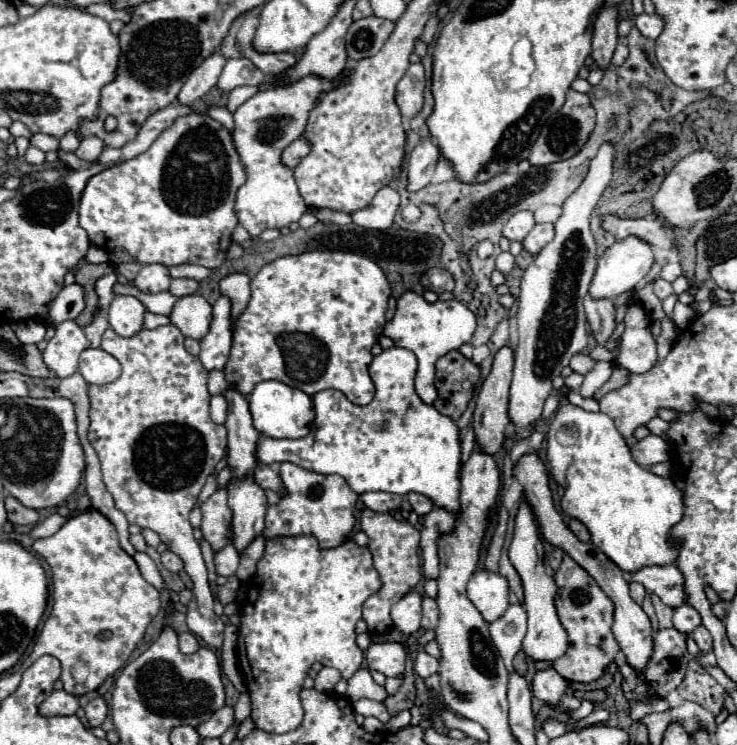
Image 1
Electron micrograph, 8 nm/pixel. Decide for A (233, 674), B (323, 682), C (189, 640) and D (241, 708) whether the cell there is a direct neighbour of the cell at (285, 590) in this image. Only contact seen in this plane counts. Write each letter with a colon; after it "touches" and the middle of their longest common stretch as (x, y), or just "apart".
A: touches (236, 660)
B: touches (334, 667)
C: apart
D: touches (250, 701)

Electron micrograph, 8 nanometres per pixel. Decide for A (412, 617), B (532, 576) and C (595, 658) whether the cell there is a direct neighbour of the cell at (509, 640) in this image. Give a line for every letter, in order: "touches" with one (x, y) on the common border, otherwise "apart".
A: apart
B: touches (526, 625)
C: apart

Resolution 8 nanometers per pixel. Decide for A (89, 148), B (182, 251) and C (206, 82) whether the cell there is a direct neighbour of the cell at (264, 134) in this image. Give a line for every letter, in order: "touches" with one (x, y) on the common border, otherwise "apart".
A: apart
B: touches (244, 180)
C: apart

